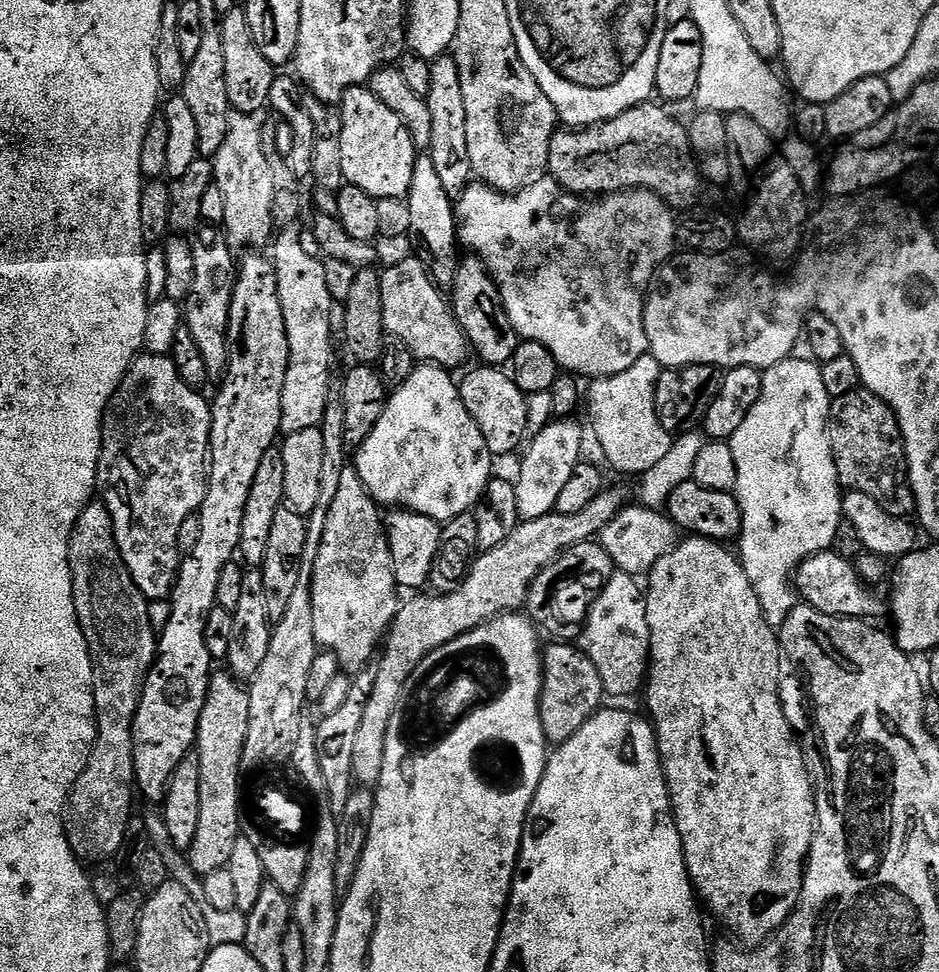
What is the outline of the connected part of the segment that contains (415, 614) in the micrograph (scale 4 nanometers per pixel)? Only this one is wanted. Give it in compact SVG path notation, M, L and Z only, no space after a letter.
M611 488L600 492L598 498L594 498L594 502L590 502L590 506L586 506L586 510L578 510L578 514L570 514L569 516L553 514L517 523L510 538L506 538L506 542L481 551L473 559L472 566L468 569L467 576L461 580L458 590L443 594L427 594L428 596L416 594L413 595L416 596L413 600L406 601L397 612L395 609L390 620L387 637L382 644L382 655L379 657L379 660L381 659L380 665L378 665L378 660L374 668L376 677L372 693L366 702L366 714L362 718L362 723L358 725L358 734L354 737L352 778L357 785L374 786L380 780L382 758L386 754L386 730L390 726L390 714L394 714L396 707L402 703L402 697L405 695L404 683L408 681L410 674L414 674L418 662L422 662L422 658L426 658L434 650L454 642L454 638L482 626L487 620L494 620L498 616L512 614L523 609L528 599L528 588L532 585L536 575L547 564L553 564L567 548L599 537L600 531L619 514L621 508L625 507L626 500L624 500L623 494L618 489Z

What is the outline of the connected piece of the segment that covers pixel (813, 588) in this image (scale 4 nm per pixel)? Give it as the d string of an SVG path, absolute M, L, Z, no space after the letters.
M834 551L819 552L803 560L794 573L794 587L797 597L807 607L817 608L827 616L841 616L844 620L867 621L868 616L880 612L880 600L873 589L860 579L853 561L839 556Z

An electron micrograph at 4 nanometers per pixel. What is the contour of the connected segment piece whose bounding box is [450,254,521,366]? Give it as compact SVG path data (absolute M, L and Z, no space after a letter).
M468 254L457 263L456 277L450 289L450 303L452 305L452 313L456 315L456 321L460 323L460 329L464 331L464 336L468 339L468 347L477 356L479 363L484 366L507 366L510 358L514 358L514 350L520 345L520 337L516 335L516 331L510 326L510 322L506 318L504 309L499 301L500 291L496 289L496 283L492 277L488 275L487 268L479 257L474 254Z

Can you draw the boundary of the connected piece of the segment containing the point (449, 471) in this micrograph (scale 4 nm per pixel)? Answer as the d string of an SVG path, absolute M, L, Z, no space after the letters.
M421 363L413 367L410 378L387 397L378 426L374 426L355 449L356 474L377 505L392 504L388 506L399 506L426 518L447 522L464 512L472 512L487 490L488 481L494 476L494 457L487 449L475 418L467 412L460 398L457 381L448 376L451 375L435 364Z

